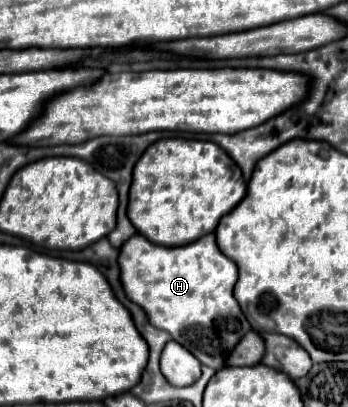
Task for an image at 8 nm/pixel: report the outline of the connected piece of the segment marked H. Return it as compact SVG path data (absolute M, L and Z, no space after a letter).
M136 233L120 247L118 265L126 297L144 309L150 325L168 331L202 365L222 369L232 347L250 331L232 293L238 269L220 253L212 233L182 247L154 245Z

